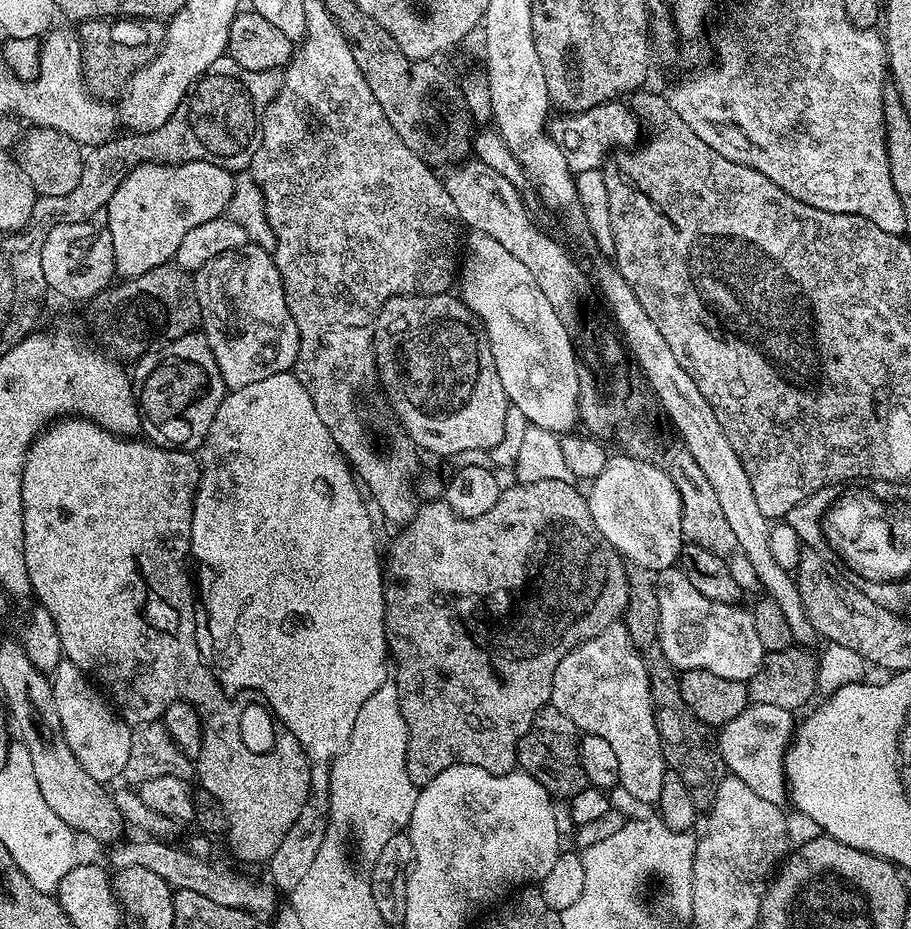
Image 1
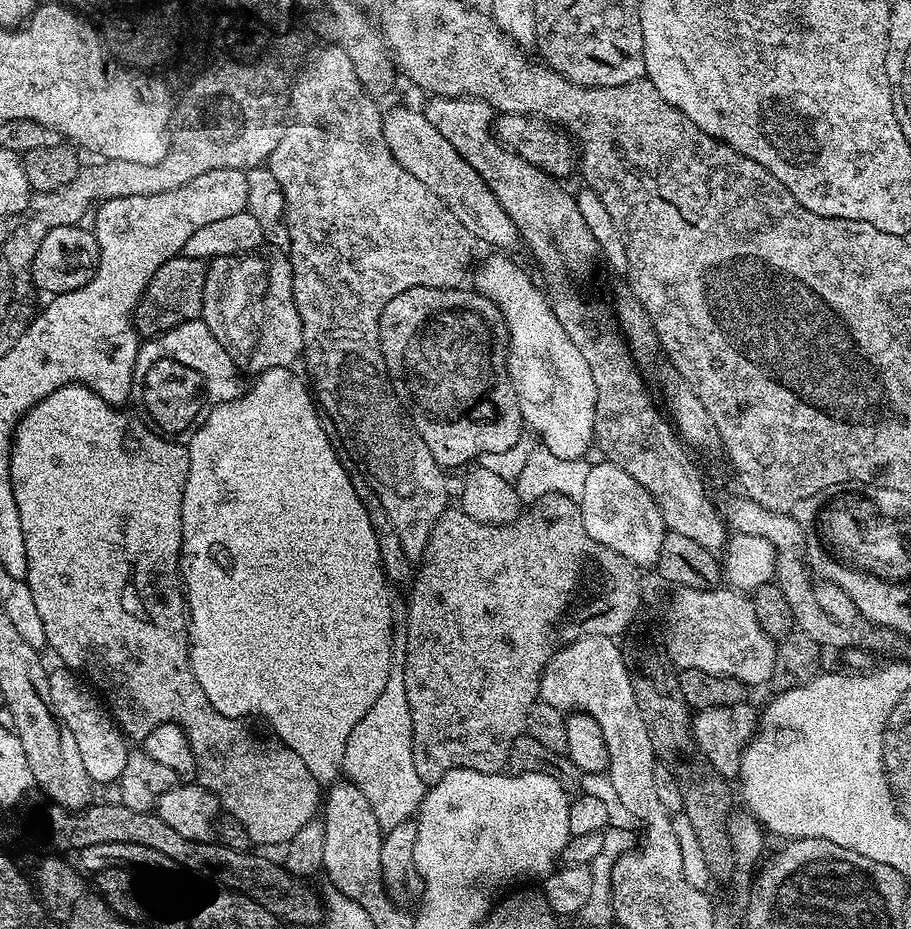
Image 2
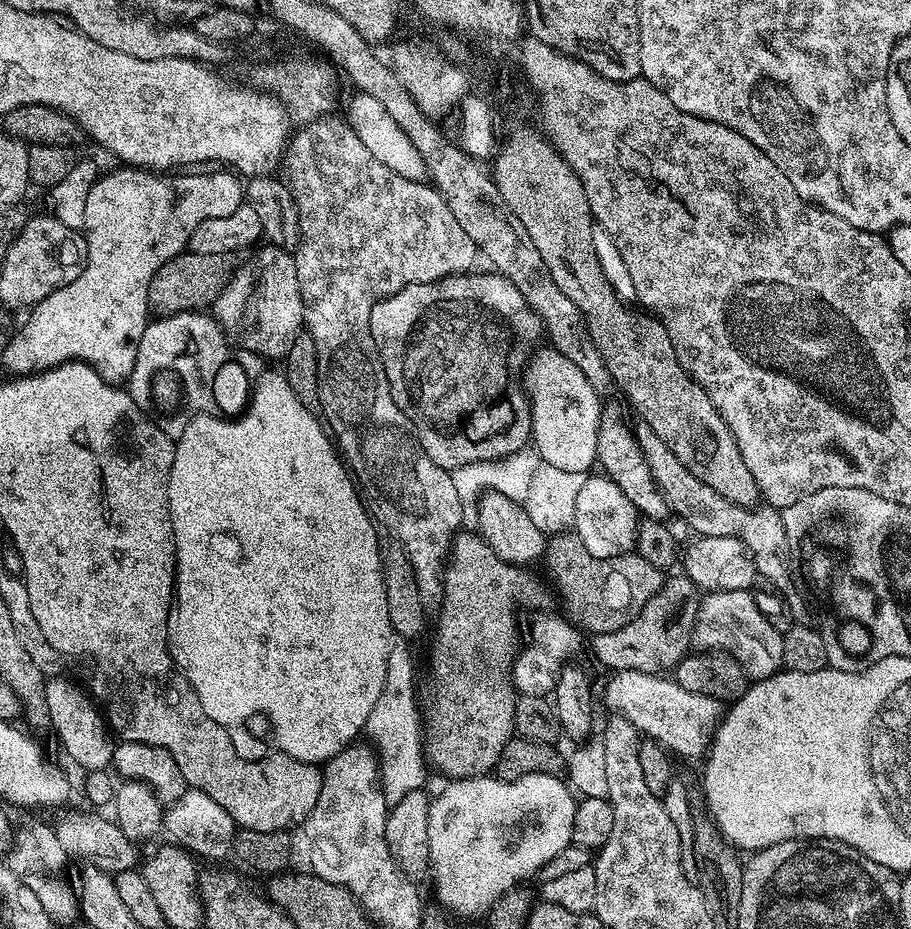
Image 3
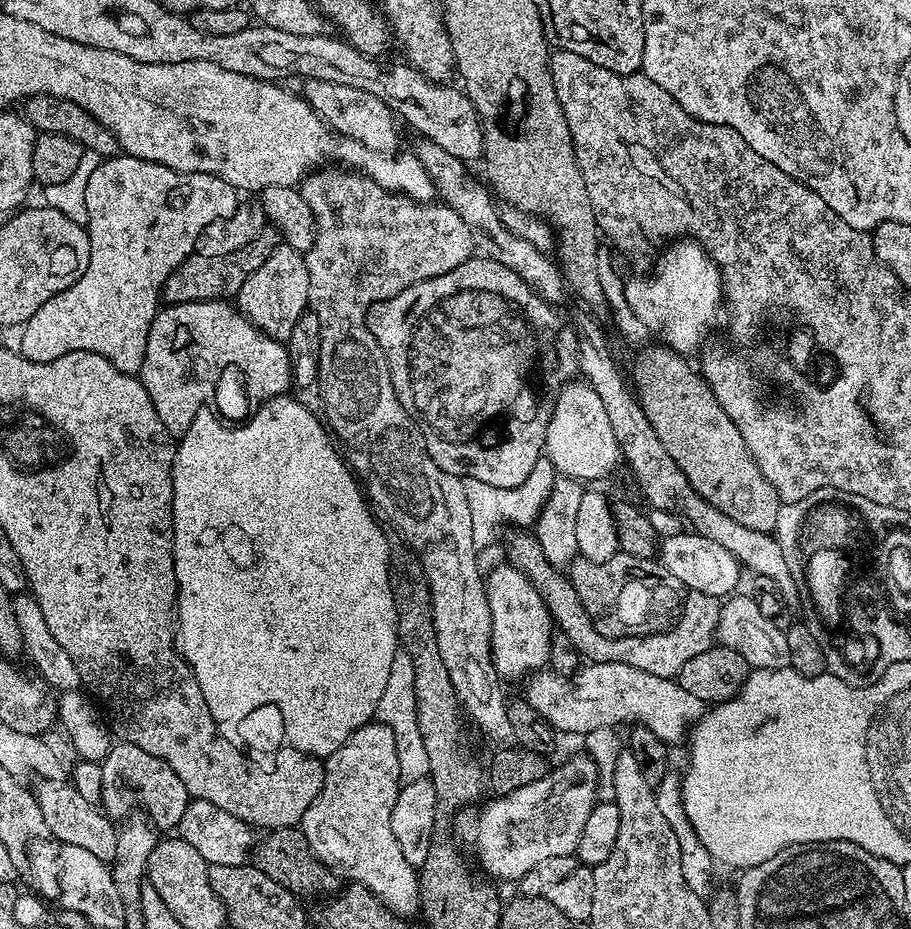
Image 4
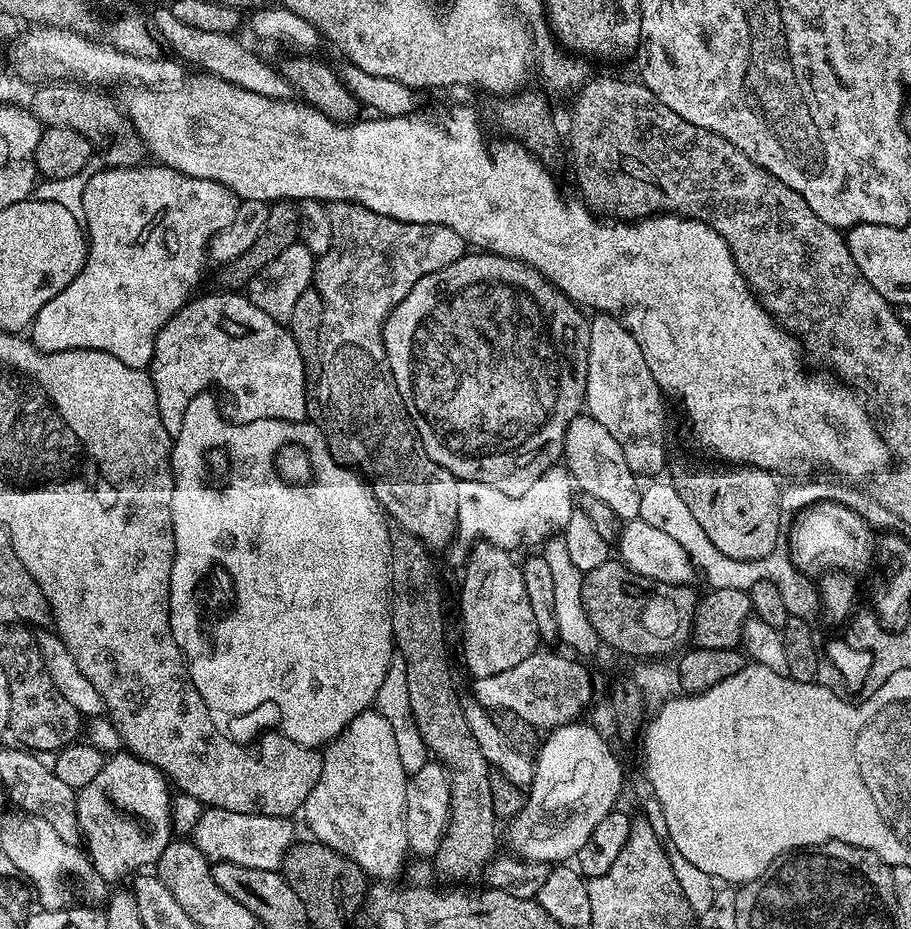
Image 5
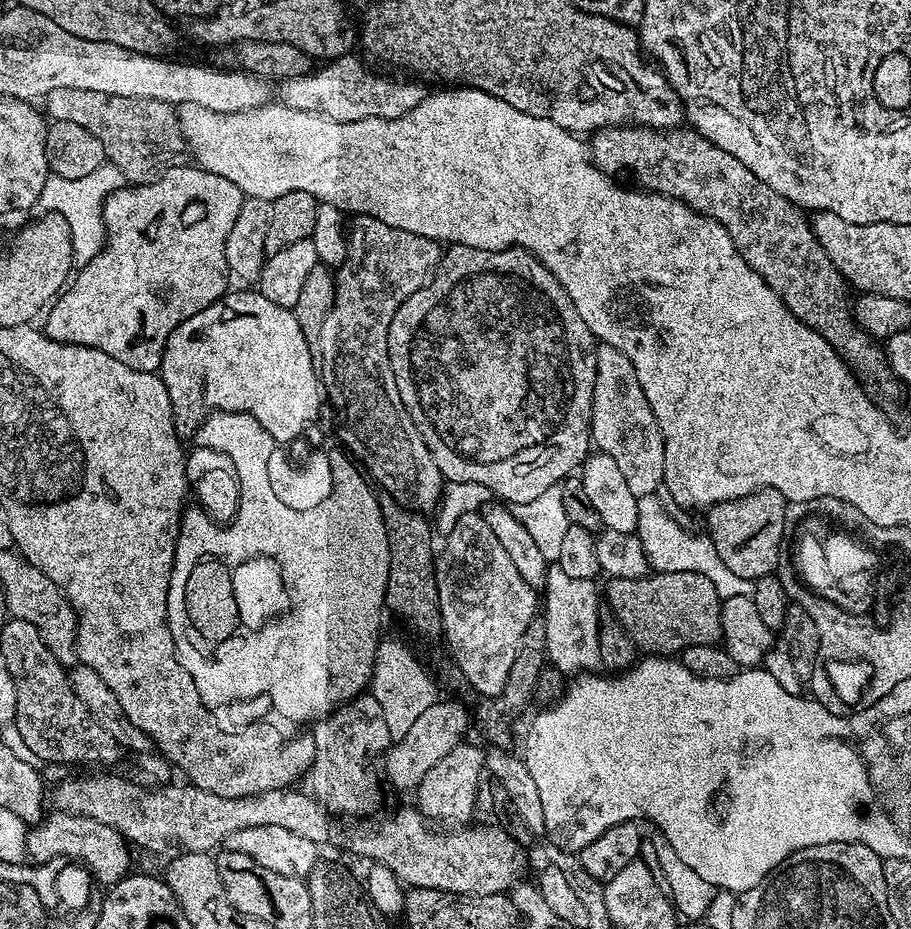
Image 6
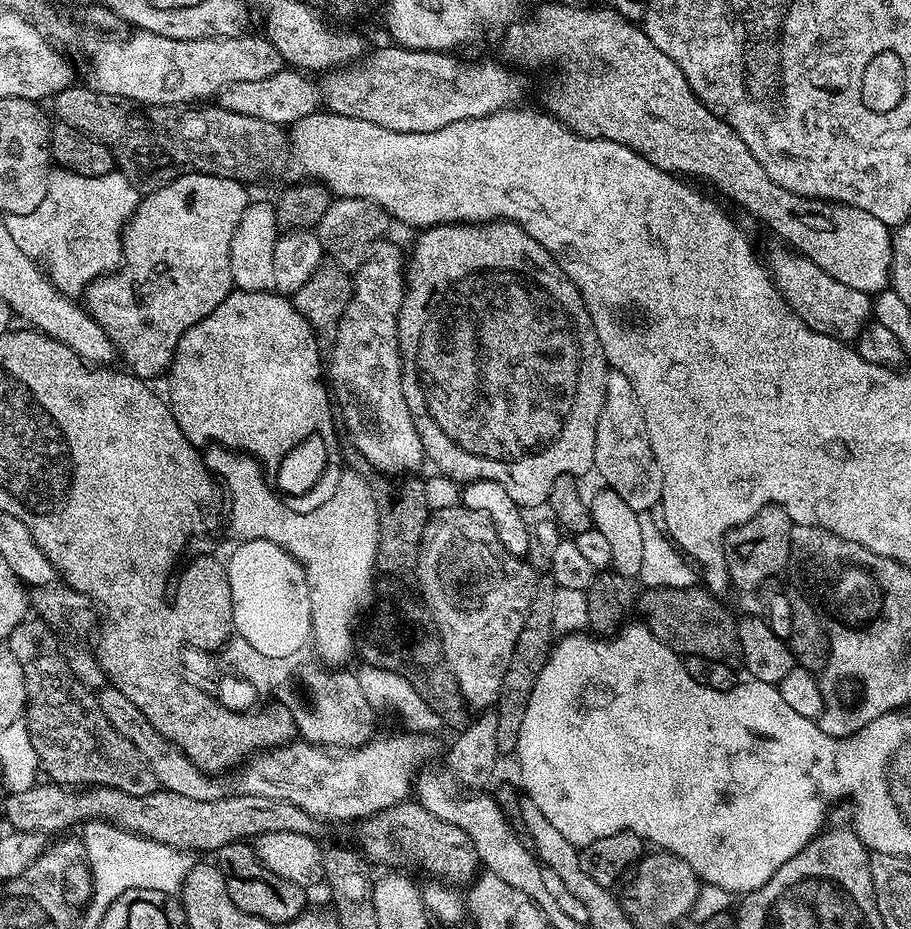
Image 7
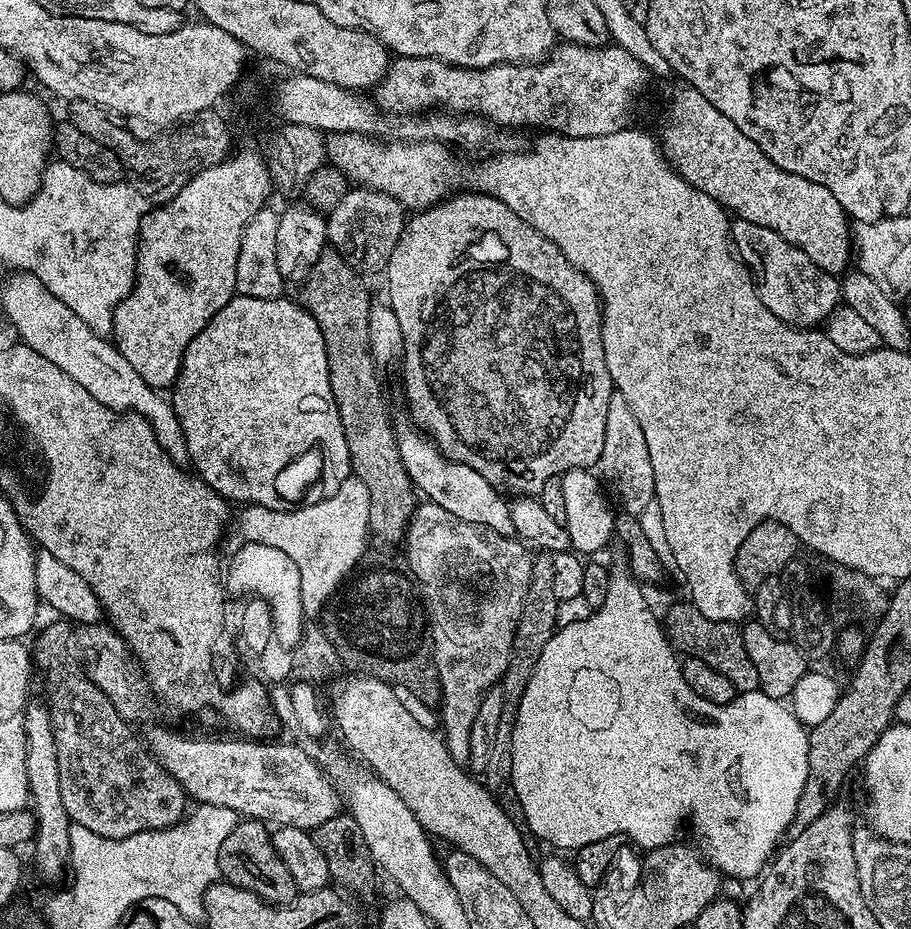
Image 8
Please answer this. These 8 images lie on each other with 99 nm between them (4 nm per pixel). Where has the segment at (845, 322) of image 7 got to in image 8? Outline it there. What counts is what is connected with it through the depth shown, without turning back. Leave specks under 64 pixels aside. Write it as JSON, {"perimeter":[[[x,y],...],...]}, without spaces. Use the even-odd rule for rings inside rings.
{"perimeter":[[[733,219],[730,224],[730,235],[736,255],[744,267],[754,273],[756,293],[762,298],[766,310],[770,310],[770,314],[774,314],[782,322],[791,324],[794,328],[812,330],[823,325],[834,309],[841,307],[841,281],[833,273],[822,270],[817,264],[810,262],[810,258],[806,258],[806,254],[802,254],[798,246],[790,246],[790,242],[786,242],[786,238],[779,234],[774,234],[774,230],[766,230],[766,226],[758,226],[745,220]]]}

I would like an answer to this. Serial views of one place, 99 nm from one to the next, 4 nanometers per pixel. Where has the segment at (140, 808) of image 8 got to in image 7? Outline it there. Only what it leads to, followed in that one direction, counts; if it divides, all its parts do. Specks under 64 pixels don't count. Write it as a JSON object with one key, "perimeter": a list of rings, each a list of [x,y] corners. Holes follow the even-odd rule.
{"perimeter":[[[39,618],[24,619],[6,641],[8,649],[18,658],[22,666],[22,674],[26,678],[26,723],[30,742],[39,760],[39,771],[53,784],[65,786],[99,786],[104,790],[125,792],[131,796],[145,796],[157,791],[158,785],[150,766],[138,754],[138,746],[127,738],[122,738],[110,722],[106,722],[106,714],[102,714],[99,695],[87,688],[84,680],[74,678],[74,670],[70,670],[68,660],[64,656],[64,645],[56,631]]]}

